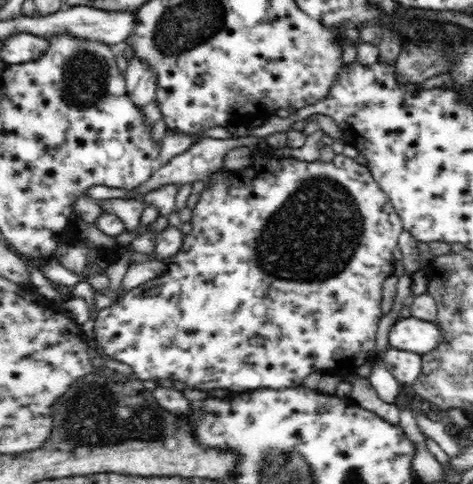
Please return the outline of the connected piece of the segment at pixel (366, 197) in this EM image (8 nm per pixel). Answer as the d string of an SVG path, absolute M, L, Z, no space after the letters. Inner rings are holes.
M258 150L254 154L253 164L250 168L240 170L240 176L242 180L230 169L223 168L206 181L212 185L200 194L200 200L192 209L192 232L184 237L181 249L174 256L163 260L164 272L127 290L122 300L114 301L111 306L98 311L94 319L97 344L110 358L131 366L136 378L144 380L144 384L154 384L169 378L172 382L180 380L190 388L205 392L216 388L234 393L261 388L292 388L302 385L304 378L312 372L328 372L330 376L339 377L354 375L358 366L375 360L376 329L383 316L380 307L383 300L382 284L394 272L392 252L400 234L404 232L403 222L393 204L380 189L370 170L342 153L337 154L331 162L306 162L294 157L266 156L263 150Z

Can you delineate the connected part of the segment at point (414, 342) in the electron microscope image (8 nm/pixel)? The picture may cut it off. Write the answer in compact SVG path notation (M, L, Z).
M416 317L397 319L389 331L391 348L426 354L433 351L441 341L441 331L435 322Z

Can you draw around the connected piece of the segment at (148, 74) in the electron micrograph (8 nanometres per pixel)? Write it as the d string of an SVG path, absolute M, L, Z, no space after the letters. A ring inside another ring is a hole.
M140 58L131 59L123 77L129 100L137 108L143 109L146 104L155 100L155 75L143 60Z

